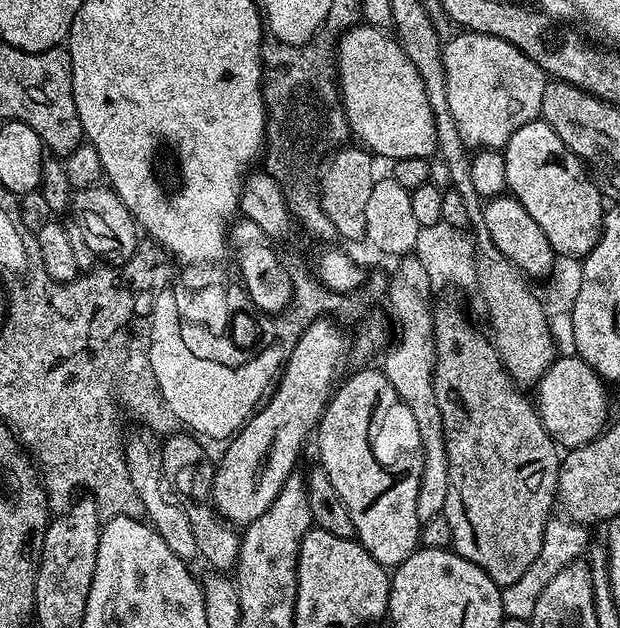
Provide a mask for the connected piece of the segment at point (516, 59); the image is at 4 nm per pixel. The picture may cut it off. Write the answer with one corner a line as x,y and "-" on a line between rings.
465,30
459,33
453,40
446,41
443,44
442,62
445,70
445,85
448,90
449,111
453,114
453,119
457,124
457,131
463,139
464,146
468,150
483,148
493,148
502,150
507,147
509,138
513,138
513,134
517,134
517,130
521,130
521,126
525,126
529,122
540,119
541,116
541,98
545,98
545,86
549,83
549,78
541,70
541,66
537,66
537,62
533,62
531,58
523,54
521,50
517,50
512,43
505,42
501,38
493,38
492,35
485,35
483,32
474,30

